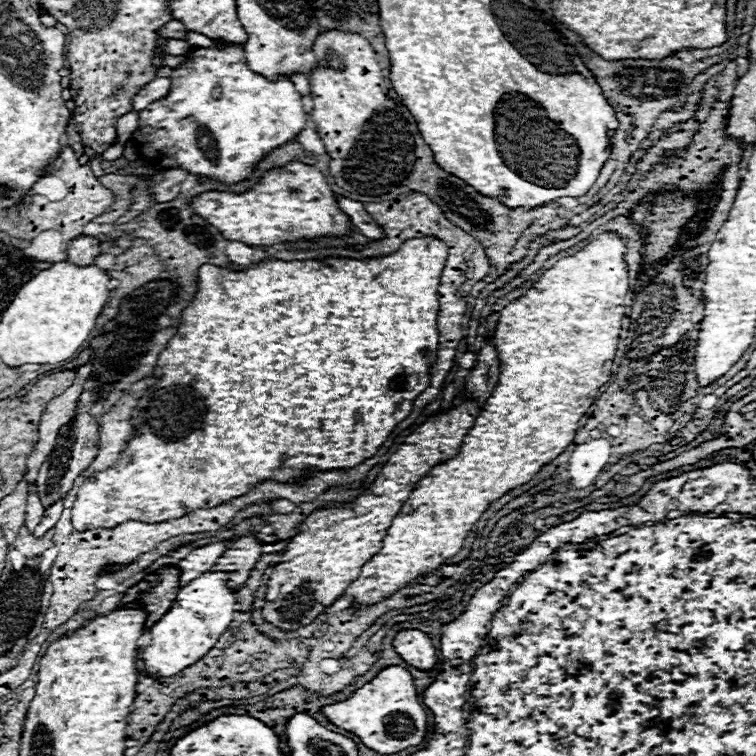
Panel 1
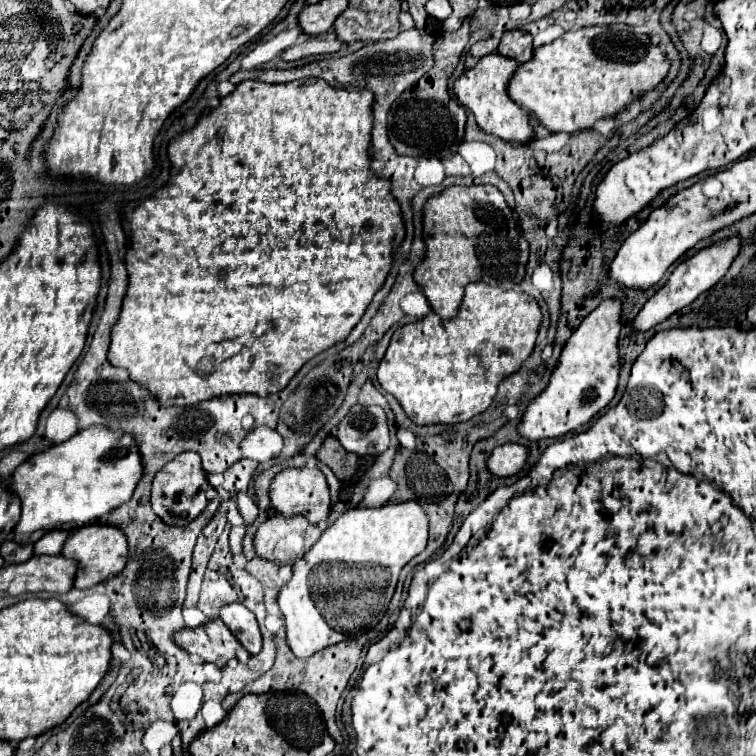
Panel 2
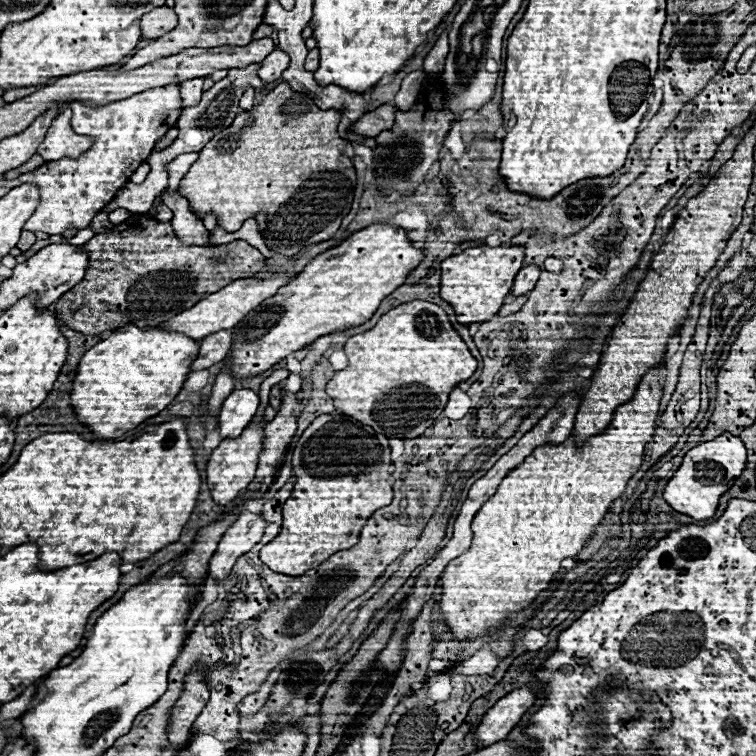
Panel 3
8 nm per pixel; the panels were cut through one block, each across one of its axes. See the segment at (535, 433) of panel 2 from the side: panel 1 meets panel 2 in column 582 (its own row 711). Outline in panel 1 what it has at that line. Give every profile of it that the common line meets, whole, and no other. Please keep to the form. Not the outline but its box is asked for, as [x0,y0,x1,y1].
[320,666,428,754]

